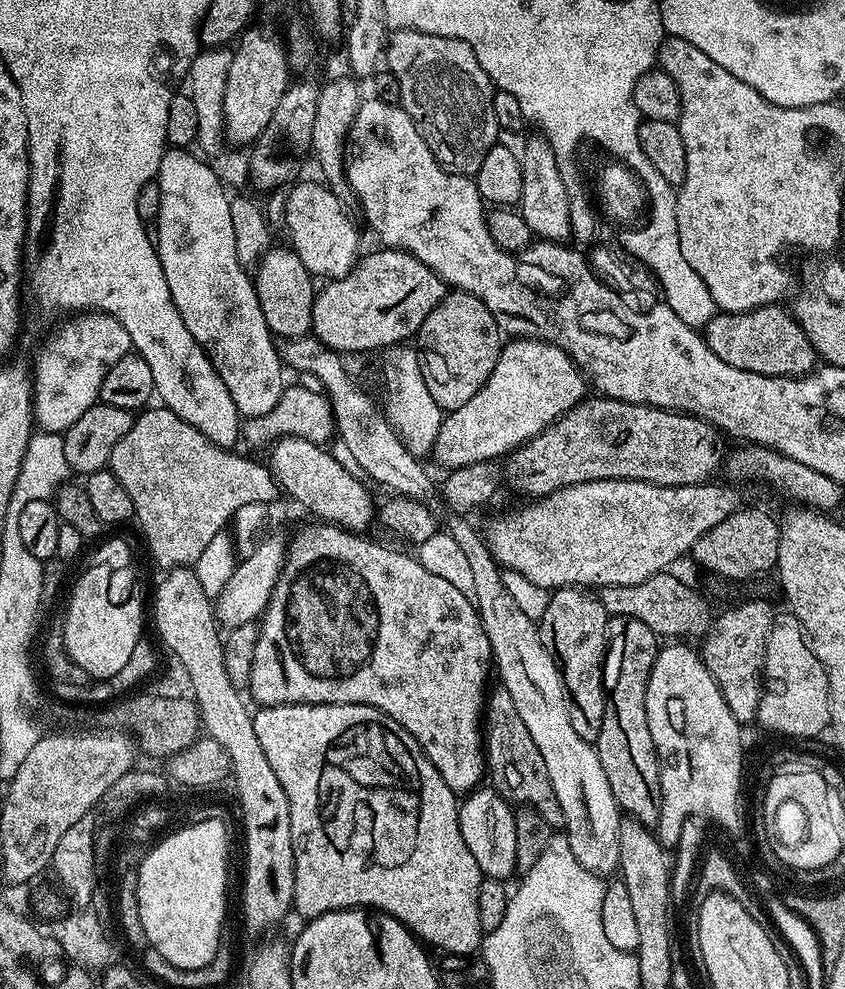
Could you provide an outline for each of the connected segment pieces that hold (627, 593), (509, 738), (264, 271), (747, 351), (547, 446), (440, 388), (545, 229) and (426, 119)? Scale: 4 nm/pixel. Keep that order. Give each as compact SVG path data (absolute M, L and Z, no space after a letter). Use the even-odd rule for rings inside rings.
M668 570L651 576L646 582L638 582L634 586L606 586L600 588L598 598L607 610L609 617L625 616L638 618L638 622L646 622L650 630L654 630L660 638L688 638L692 635L703 637L713 627L714 612L708 600L691 583L684 583Z
M503 686L494 688L487 697L486 715L482 720L482 728L486 733L486 768L490 773L490 780L492 776L491 783L506 798L521 800L521 805L542 814L546 822L554 826L563 825L562 806L558 806L554 786L550 786L546 762L542 762L542 754L538 754L538 746L534 746L534 738L530 738L530 730L526 730L526 725L518 714L518 706L514 706L514 698L510 698Z
M272 246L261 257L254 268L254 283L258 302L262 306L262 318L273 335L287 340L296 340L306 336L312 330L312 297L314 295L314 277L302 266L298 254L291 247Z
M768 304L753 312L720 312L702 329L704 341L730 366L763 376L806 376L818 364L817 352L787 307Z
M597 395L596 400L585 398L579 404L575 404L569 412L562 418L558 418L549 428L542 430L533 440L527 440L521 448L515 448L513 452L508 453L502 464L502 476L516 492L526 492L530 498L539 498L549 496L551 492L556 492L559 488L565 488L571 484L585 484L595 480L645 480L651 484L661 484L667 488L677 488L678 486L690 486L691 484L703 484L711 481L712 476L717 471L721 471L722 465L726 459L726 447L720 439L721 433L707 424L705 420L698 419L697 416L689 416L686 412L669 412L667 408L651 408L648 404L631 404L625 400L609 400L608 397Z
M452 290L438 306L434 306L434 310L430 310L430 314L426 314L426 322L422 322L414 344L430 398L434 398L445 413L450 413L458 406L466 406L490 378L500 357L502 333L494 314L490 314L474 294Z
M542 134L535 135L525 142L524 152L519 153L520 169L524 177L518 211L522 218L526 218L526 226L530 226L533 237L544 242L564 242L572 236L566 182L562 182L550 142Z
M401 28L388 37L386 68L400 83L400 107L410 114L414 126L422 134L426 146L439 164L457 176L475 177L486 154L498 143L502 133L498 118L494 118L494 85L486 70L478 62L474 50L458 38L426 34L418 30Z

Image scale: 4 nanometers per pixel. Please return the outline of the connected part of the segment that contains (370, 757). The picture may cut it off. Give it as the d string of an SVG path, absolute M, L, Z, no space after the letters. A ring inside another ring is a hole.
M269 704L257 707L252 721L254 734L258 734L258 743L266 753L274 774L278 774L278 782L282 782L282 790L286 790L286 798L290 802L290 834L294 846L292 906L295 915L304 916L305 921L310 921L315 916L337 912L343 908L367 908L384 912L402 922L413 936L425 945L433 944L434 947L441 948L441 953L454 956L475 953L482 944L478 922L478 886L482 873L478 862L474 862L474 854L470 854L470 850L466 850L466 842L462 842L462 830L458 826L460 809L457 793L452 792L446 782L442 782L442 774L438 774L438 770L426 758L413 736L402 726L398 726L394 718L365 704Z

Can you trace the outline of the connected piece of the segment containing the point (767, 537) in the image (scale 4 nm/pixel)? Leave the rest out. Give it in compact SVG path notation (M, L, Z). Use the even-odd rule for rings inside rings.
M741 507L740 511L730 514L714 530L706 530L702 538L691 550L692 560L706 573L713 572L716 576L721 576L724 580L752 580L755 576L760 576L763 572L772 572L778 562L778 548L780 546L780 524L768 512L759 512L756 508Z

